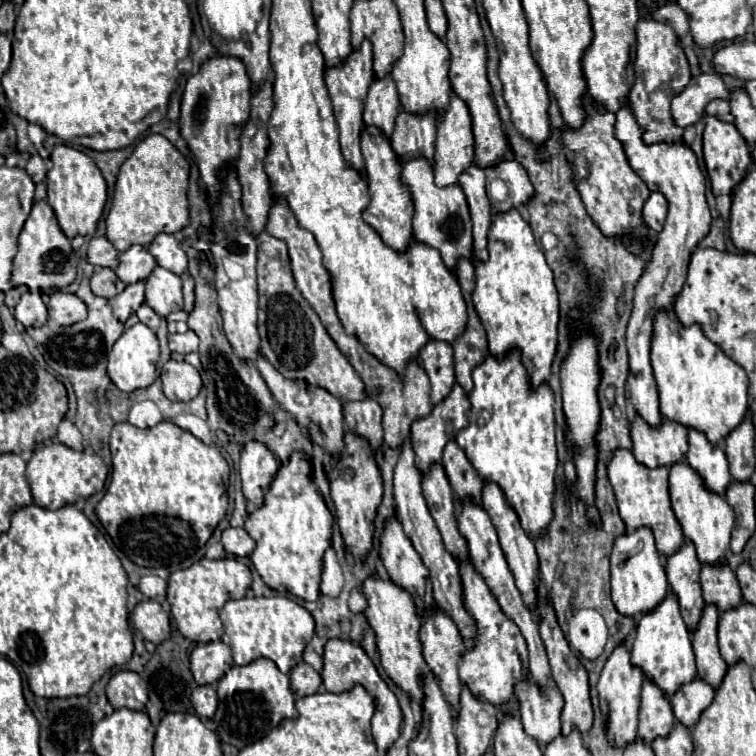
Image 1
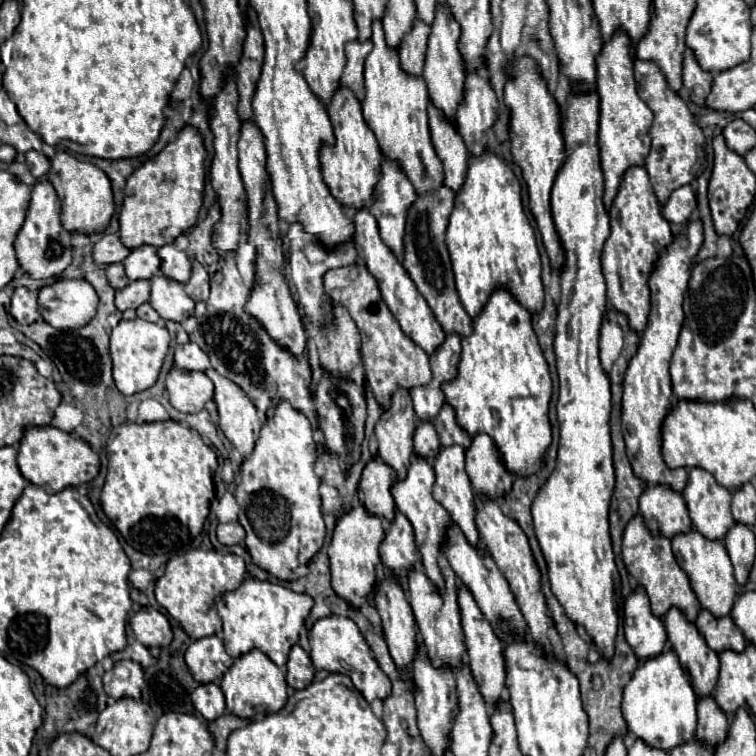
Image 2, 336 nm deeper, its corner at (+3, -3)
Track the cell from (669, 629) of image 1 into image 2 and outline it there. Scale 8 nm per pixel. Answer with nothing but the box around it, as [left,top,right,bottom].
[623,649,697,751]

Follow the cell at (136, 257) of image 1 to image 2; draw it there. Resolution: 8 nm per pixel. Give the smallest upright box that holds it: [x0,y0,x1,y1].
[123,245,161,281]

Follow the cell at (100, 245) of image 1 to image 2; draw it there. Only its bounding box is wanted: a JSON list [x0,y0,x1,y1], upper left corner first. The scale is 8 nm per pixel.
[93,233,131,265]

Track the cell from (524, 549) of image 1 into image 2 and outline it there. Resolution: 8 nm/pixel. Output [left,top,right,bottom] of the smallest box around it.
[465,433,513,497]

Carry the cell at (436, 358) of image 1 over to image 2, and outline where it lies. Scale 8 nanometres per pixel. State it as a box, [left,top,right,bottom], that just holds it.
[353,207,445,353]

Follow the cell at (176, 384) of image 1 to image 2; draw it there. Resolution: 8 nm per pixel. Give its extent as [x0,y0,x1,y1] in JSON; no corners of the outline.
[167,367,213,413]

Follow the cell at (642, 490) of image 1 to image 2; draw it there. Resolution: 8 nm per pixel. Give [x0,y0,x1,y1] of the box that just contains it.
[623,515,701,623]

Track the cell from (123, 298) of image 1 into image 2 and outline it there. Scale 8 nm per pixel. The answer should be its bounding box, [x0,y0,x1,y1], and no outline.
[115,279,149,311]

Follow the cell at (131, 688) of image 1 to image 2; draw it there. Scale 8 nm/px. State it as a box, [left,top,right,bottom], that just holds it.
[103,661,145,699]

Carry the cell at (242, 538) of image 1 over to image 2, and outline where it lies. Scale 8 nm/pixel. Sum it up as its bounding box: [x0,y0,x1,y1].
[217,521,245,545]

